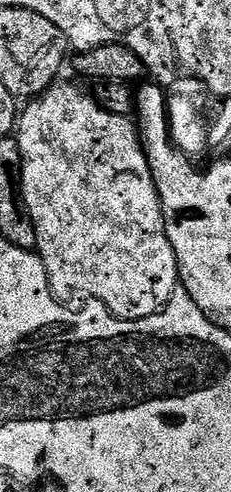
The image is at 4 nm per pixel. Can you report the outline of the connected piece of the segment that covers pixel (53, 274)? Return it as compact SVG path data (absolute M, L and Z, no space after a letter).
M92 97L86 103L68 103L68 119L20 119L20 130L17 132L18 148L22 154L20 172L20 198L28 212L29 222L34 222L34 231L38 234L37 254L42 256L42 263L50 278L50 288L59 297L66 297L69 291L78 295L87 295L96 300L113 315L120 319L153 319L171 299L180 287L178 262L172 249L172 241L166 232L166 216L162 212L162 199L154 184L154 175L150 172L150 163L146 160L146 149L140 138L140 131L133 122L114 111L105 111Z

